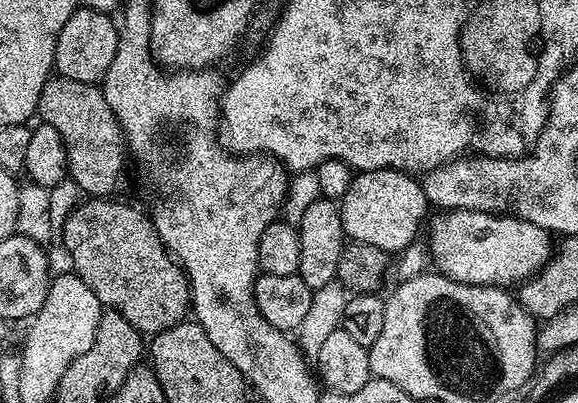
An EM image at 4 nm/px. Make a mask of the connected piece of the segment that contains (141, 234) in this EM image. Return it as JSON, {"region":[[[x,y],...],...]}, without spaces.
{"region":[[[89,198],[84,202],[65,220],[65,248],[73,259],[72,271],[91,286],[102,306],[123,314],[137,332],[156,334],[182,323],[191,308],[189,277],[162,242],[152,219],[129,204],[120,204],[117,198]]]}

